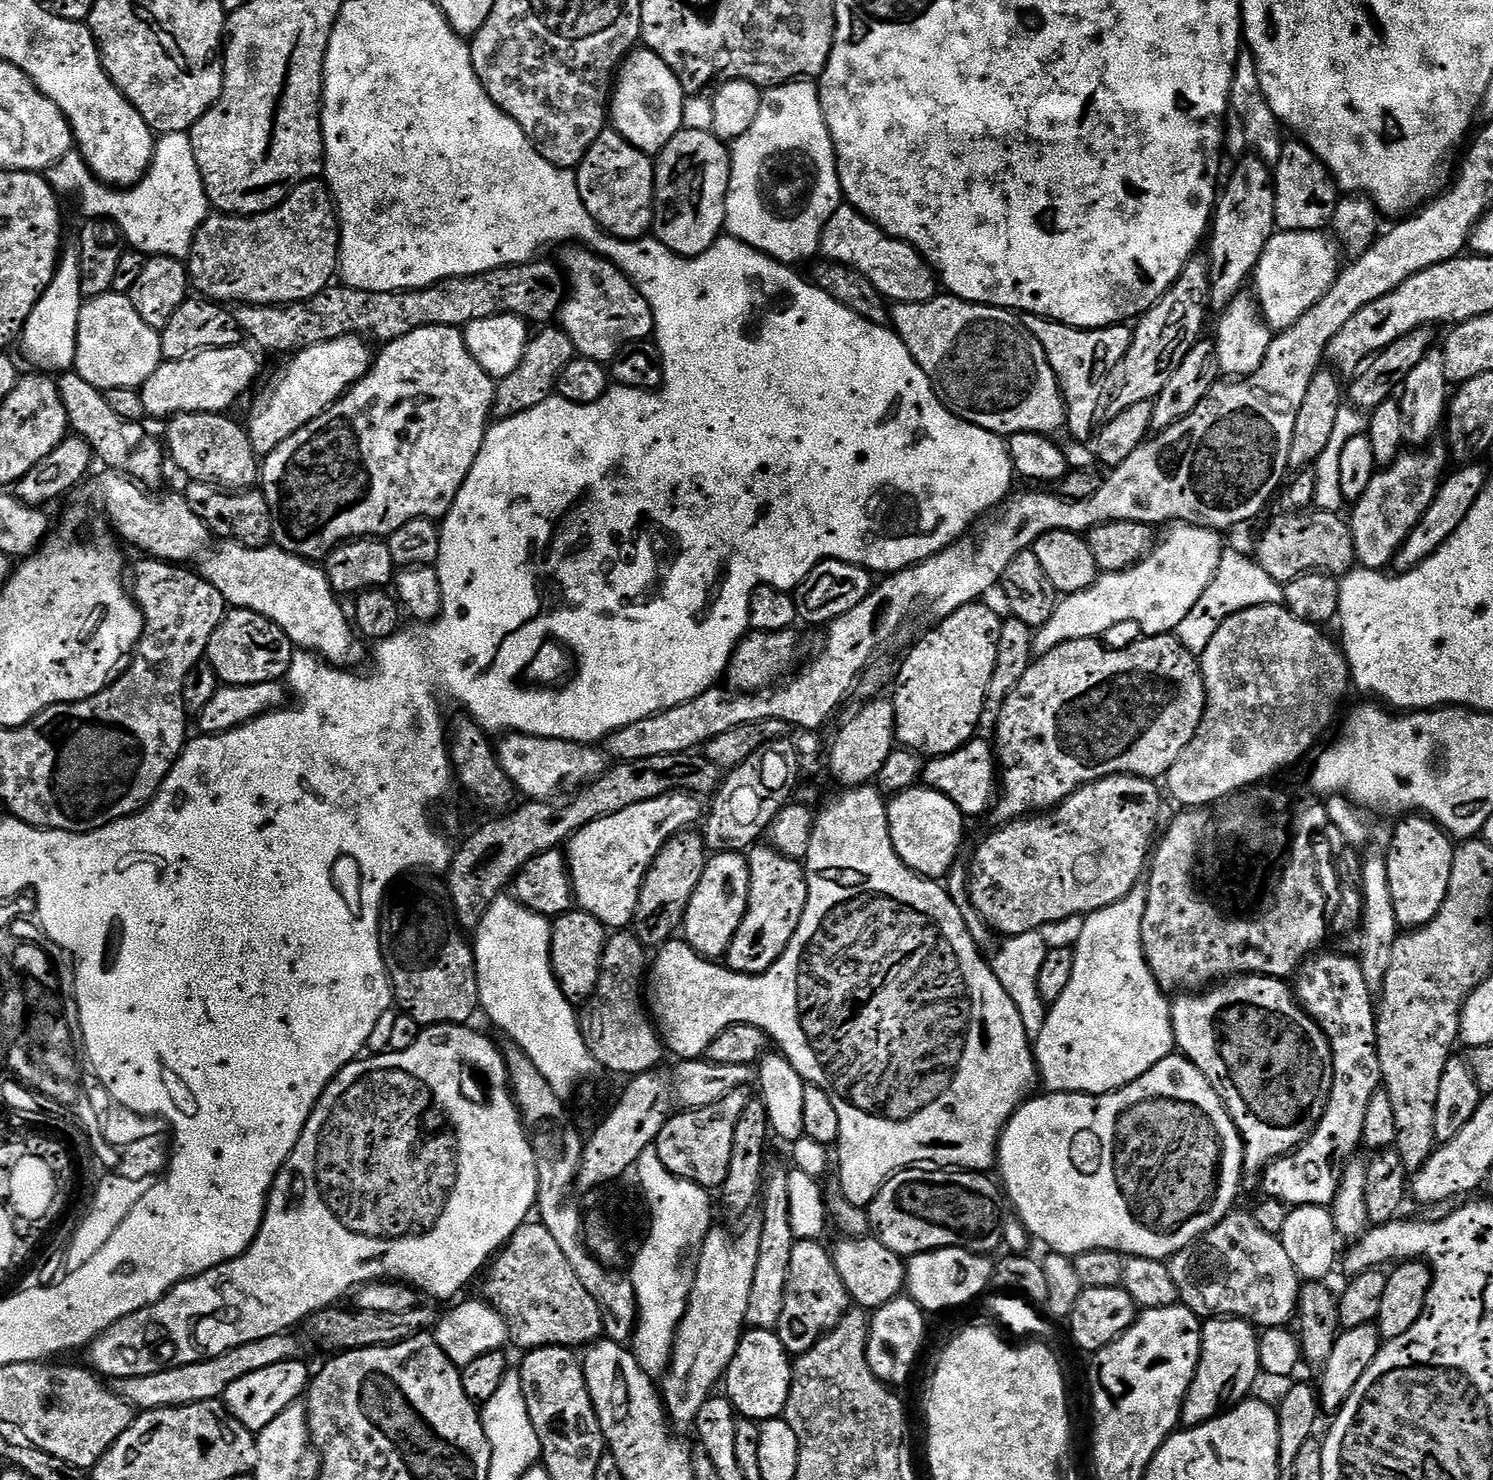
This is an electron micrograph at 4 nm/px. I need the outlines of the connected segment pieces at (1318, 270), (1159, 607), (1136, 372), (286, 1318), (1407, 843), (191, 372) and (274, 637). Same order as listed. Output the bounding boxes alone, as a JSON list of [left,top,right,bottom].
[[1254,231,1342,330],[1032,523,1226,657],[1106,258,1208,416],[87,1024,538,1381],[1386,814,1454,930],[138,343,260,422],[207,608,294,686]]

